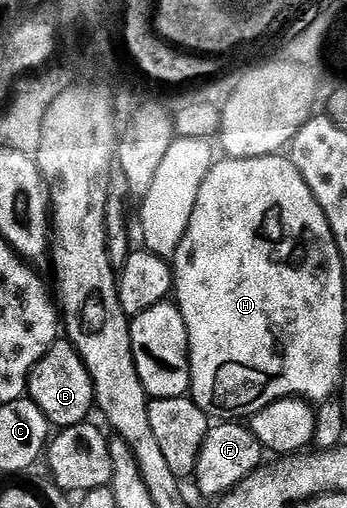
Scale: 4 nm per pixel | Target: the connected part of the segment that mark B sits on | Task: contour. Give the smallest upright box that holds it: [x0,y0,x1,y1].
[27,339,96,429]

